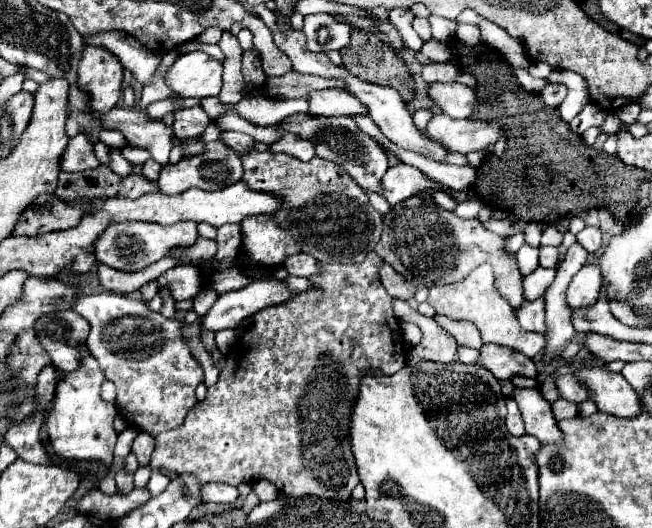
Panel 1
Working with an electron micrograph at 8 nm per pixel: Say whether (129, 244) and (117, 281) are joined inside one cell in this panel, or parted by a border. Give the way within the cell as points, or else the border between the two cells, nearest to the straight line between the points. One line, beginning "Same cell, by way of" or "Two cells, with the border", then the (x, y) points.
Two cells, with the border (98, 263), (106, 264), (123, 272), (132, 272), (142, 270), (158, 262), (161, 258), (166, 257)

